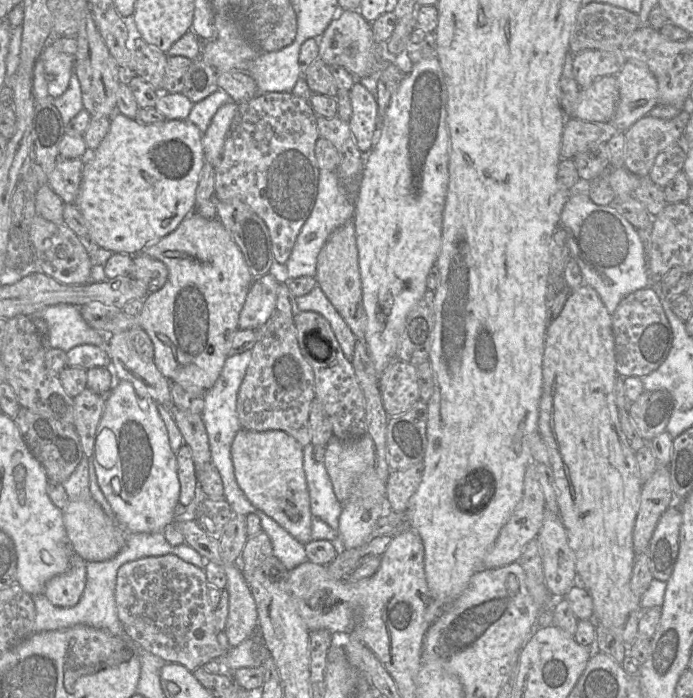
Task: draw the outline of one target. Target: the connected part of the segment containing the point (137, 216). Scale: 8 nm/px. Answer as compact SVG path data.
M120 112L108 118L110 128L107 135L85 159L75 204L87 223L89 248L136 255L152 242L173 232L195 210L196 189L204 165L203 134L188 119L143 124Z

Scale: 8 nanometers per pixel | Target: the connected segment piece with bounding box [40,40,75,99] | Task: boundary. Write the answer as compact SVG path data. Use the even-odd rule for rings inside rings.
M50 42L40 55L44 64L45 79L51 98L61 96L68 88L74 70L75 57L58 51Z

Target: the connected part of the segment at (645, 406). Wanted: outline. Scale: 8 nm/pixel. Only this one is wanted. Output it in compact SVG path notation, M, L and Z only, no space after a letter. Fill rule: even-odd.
M644 390L636 401L630 404L628 412L641 437L650 442L666 432L673 408L674 400L667 390Z

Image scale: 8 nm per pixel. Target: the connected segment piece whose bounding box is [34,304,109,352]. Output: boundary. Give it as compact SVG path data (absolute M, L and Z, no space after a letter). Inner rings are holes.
M57 304L48 306L34 316L42 318L48 327L46 342L49 348L68 352L78 345L90 344L108 350L107 338L90 327L80 312L80 306Z

